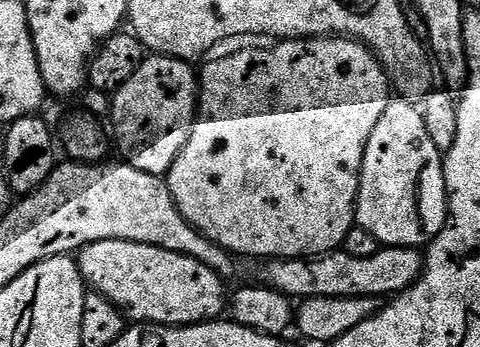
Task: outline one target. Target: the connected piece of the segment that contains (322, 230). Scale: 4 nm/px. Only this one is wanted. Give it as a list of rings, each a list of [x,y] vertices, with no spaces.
[[[318,36],[304,40],[282,40],[274,45],[274,48],[245,48],[242,52],[221,56],[211,61],[205,69],[200,69],[197,120],[193,124],[191,138],[187,138],[187,146],[183,146],[179,158],[175,158],[167,174],[167,183],[171,198],[175,198],[175,206],[185,221],[230,254],[275,260],[323,256],[338,251],[344,245],[347,234],[355,227],[357,191],[367,142],[371,138],[371,130],[375,130],[379,118],[383,118],[383,110],[387,110],[391,85],[373,49],[366,48],[360,40],[343,36]]]

